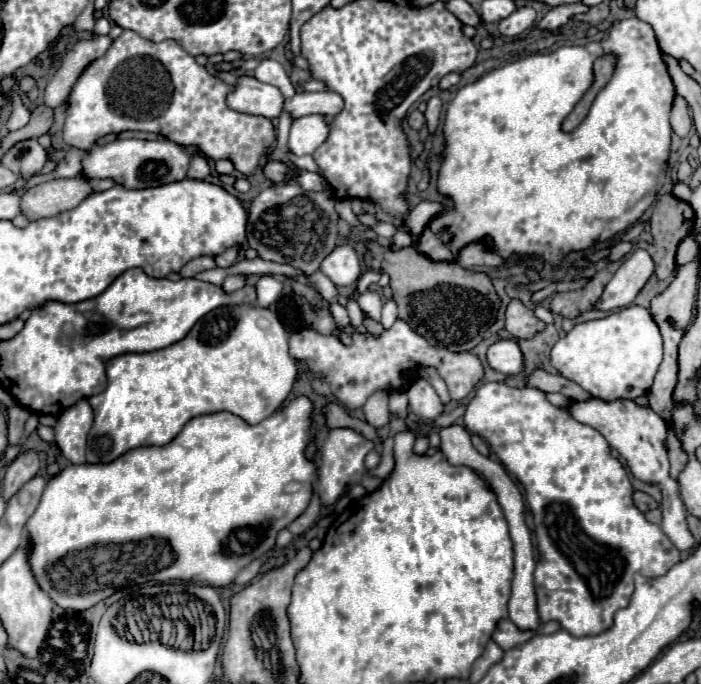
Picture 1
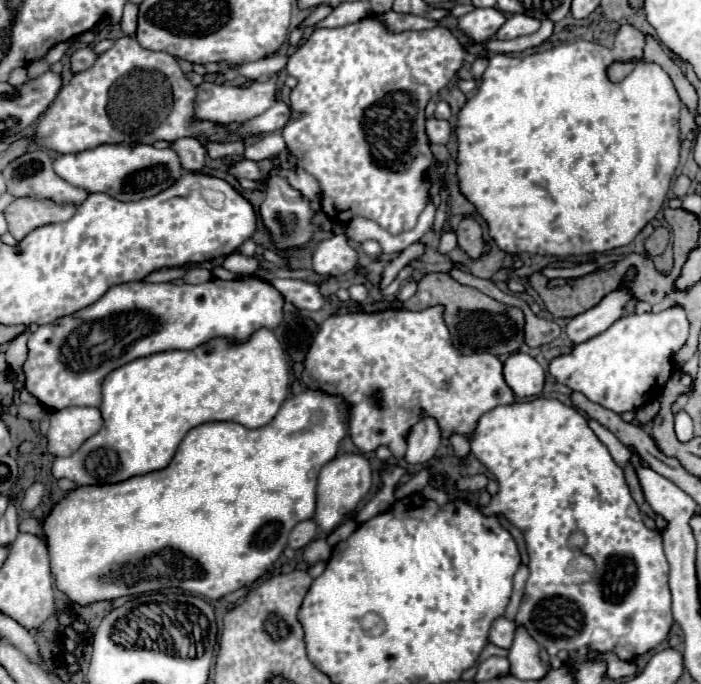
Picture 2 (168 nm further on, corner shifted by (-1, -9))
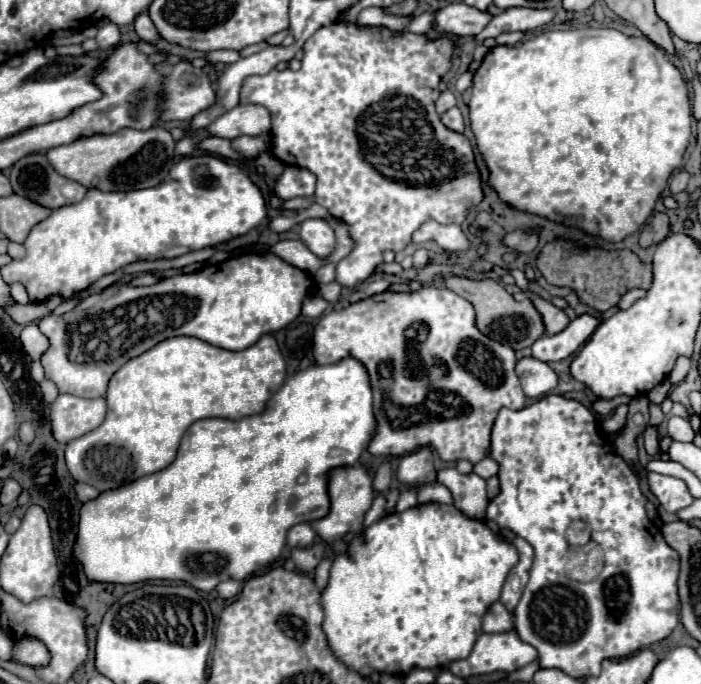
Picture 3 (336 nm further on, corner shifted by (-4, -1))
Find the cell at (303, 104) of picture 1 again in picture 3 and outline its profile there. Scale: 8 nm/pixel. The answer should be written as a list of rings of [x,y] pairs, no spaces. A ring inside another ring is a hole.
[[[238,104],[236,108],[218,116],[208,126],[208,132],[220,138],[234,140],[238,136],[268,134],[270,128],[272,128],[272,116],[268,116],[268,110],[264,106]]]

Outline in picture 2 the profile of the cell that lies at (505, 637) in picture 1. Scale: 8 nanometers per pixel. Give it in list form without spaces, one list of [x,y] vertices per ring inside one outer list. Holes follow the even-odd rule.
[[[497,618],[493,624],[491,624],[491,630],[489,630],[489,642],[493,642],[495,646],[501,646],[501,648],[509,648],[513,644],[513,638],[515,638],[515,624],[507,618]]]

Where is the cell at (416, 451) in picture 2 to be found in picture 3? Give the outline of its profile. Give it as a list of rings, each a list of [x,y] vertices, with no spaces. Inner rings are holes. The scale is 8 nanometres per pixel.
[[[418,446],[414,452],[402,456],[398,466],[398,480],[404,484],[430,484],[436,480],[430,446]]]

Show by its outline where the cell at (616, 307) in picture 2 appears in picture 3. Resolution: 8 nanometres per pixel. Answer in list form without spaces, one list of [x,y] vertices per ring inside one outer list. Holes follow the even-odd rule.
[[[592,314],[576,316],[562,332],[554,336],[542,336],[532,344],[532,356],[542,362],[556,362],[564,360],[574,354],[600,326],[602,318]]]

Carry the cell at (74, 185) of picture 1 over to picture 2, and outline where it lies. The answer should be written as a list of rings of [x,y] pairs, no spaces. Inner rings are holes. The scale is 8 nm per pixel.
[[[17,198],[5,210],[3,216],[9,226],[9,234],[21,242],[29,232],[39,226],[65,222],[75,214],[75,206],[59,206],[51,200],[33,200],[33,198]]]

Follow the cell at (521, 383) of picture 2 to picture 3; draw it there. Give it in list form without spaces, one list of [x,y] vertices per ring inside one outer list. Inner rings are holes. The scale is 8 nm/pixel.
[[[534,356],[520,358],[516,362],[516,374],[524,388],[524,394],[534,400],[538,400],[538,398],[546,396],[550,390],[554,390],[556,382],[558,382],[554,370],[546,362],[536,360]]]

